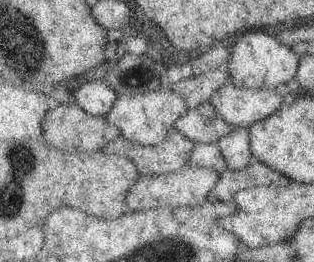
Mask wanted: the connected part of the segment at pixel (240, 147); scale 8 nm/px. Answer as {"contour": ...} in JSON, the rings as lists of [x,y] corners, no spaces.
{"contour":[[[239,127],[238,130],[218,143],[229,164],[227,170],[243,171],[256,161],[252,146],[251,128]]]}

